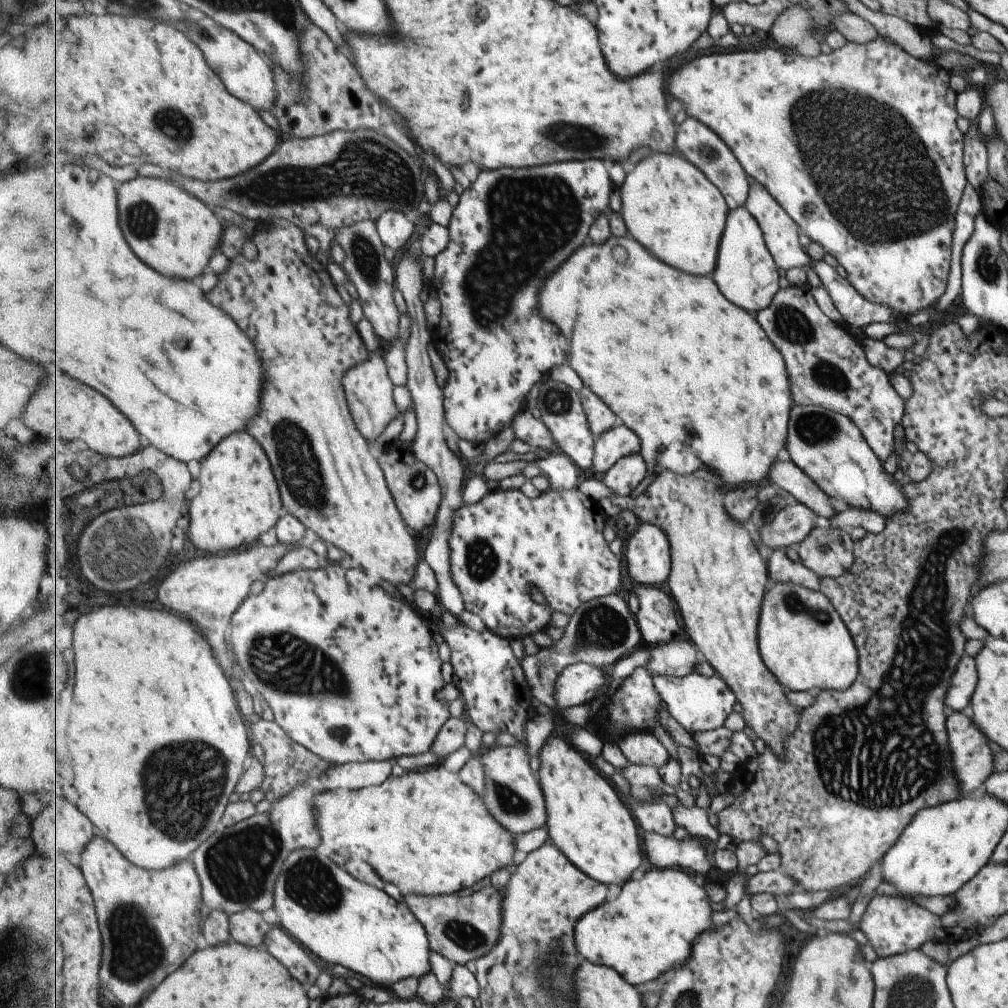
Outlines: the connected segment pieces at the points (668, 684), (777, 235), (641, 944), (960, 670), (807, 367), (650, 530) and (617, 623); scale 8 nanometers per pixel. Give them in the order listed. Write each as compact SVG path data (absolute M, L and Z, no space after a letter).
M691 672L686 677L652 677L665 708L691 736L697 732L709 732L723 727L738 701L737 694L719 674L709 677Z
M755 181L750 186L749 198L744 205L757 218L757 222L759 222L761 230L764 232L769 252L771 252L781 270L788 271L793 267L811 267L812 258L799 244L799 224L796 220L793 220L792 216L789 216L789 212L777 202L776 197L769 192L768 188L765 188L765 185Z
M652 869L646 871L641 878L631 878L622 886L617 898L603 903L600 907L587 912L579 920L575 928L575 944L577 952L595 964L615 968L629 984L639 986L649 980L656 980L663 974L673 973L679 966L685 966L693 954L693 944L697 936L705 930L713 930L713 908L706 897L705 888L699 886L687 872L683 870Z
M964 654L951 674L949 688L943 696L943 704L947 713L961 712L969 704L976 682L975 659Z
M789 285L780 289L769 308L755 314L765 329L767 336L773 341L773 346L785 357L789 380L792 381L793 398L798 405L817 405L837 414L848 417L852 423L863 433L864 439L872 447L877 458L883 463L894 457L893 428L900 424L903 414L904 400L889 386L887 375L893 373L895 368L903 362L903 352L907 348L893 349L885 346L882 341L865 338L861 346L837 324L827 320L827 316L817 308L813 300L813 292L807 288Z
M639 523L638 527L624 553L628 574L639 585L665 584L673 562L669 540L657 525Z
M612 594L584 602L573 614L565 638L561 638L555 648L541 650L541 654L537 656L525 655L521 659L531 694L548 710L553 711L559 708L555 700L555 684L551 680L553 674L559 678L565 672L565 668L579 663L589 663L599 668L614 665L621 658L631 655L640 647L642 641L638 621L629 610L627 600Z

